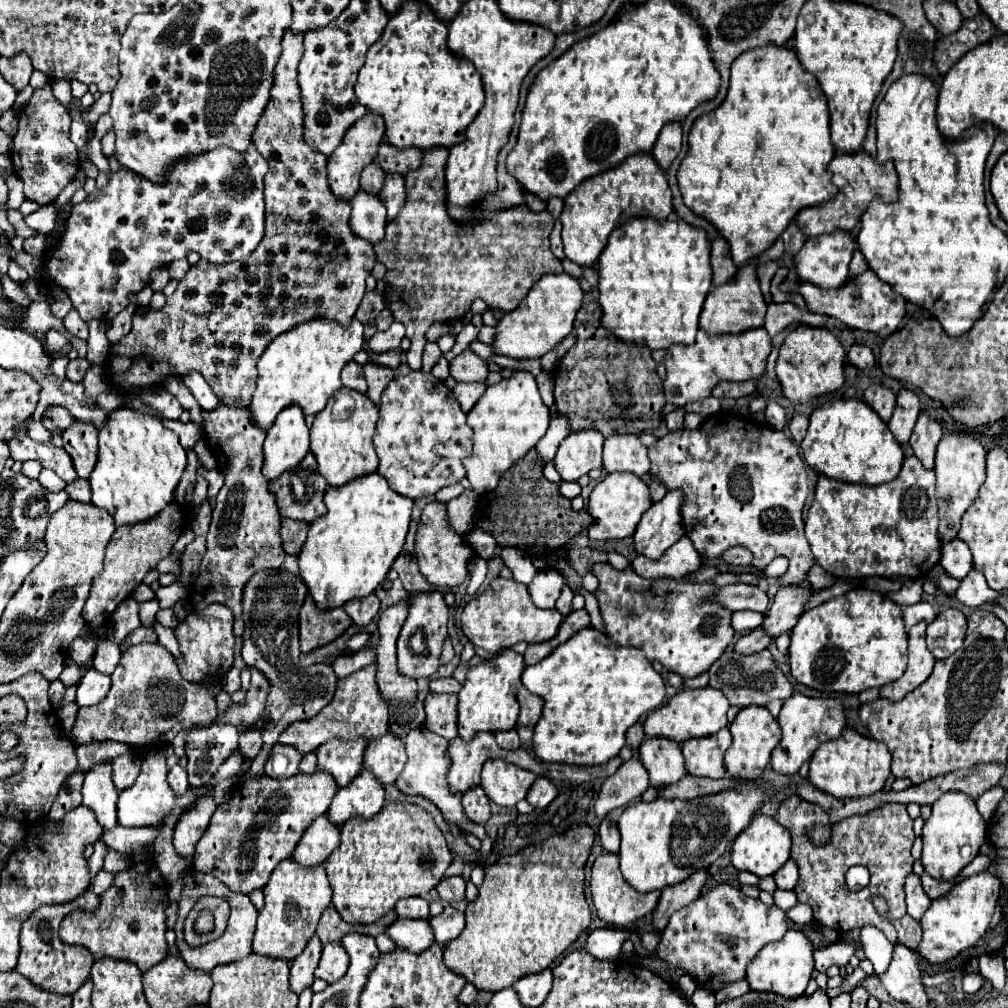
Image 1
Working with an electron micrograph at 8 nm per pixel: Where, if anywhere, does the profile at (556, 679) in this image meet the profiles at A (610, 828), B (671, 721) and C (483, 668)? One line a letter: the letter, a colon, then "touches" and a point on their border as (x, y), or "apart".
A: apart
B: touches (654, 709)
C: touches (521, 676)

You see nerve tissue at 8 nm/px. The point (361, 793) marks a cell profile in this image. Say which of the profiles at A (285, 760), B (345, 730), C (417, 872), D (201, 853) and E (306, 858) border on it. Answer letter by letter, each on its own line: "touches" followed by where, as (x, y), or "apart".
A: apart
B: apart
C: touches (362, 816)
D: touches (331, 800)
E: touches (331, 820)

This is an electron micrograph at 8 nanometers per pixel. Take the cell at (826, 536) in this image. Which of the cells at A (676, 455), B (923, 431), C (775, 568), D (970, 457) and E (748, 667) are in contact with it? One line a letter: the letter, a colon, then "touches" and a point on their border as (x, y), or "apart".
A: touches (808, 542)
B: touches (922, 463)
C: apart
D: touches (937, 508)
E: apart

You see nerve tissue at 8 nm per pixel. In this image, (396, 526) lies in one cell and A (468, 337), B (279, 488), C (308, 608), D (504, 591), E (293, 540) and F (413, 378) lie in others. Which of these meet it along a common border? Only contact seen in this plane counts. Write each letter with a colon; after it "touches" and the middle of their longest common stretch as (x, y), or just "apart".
A: apart
B: touches (324, 505)
C: touches (322, 608)
D: apart
E: touches (305, 540)
F: touches (392, 488)

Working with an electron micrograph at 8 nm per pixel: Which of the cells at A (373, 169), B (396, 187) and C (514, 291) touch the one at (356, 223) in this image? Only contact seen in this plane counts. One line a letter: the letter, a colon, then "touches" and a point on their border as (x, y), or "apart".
A: touches (368, 192)
B: touches (383, 206)
C: touches (383, 234)

